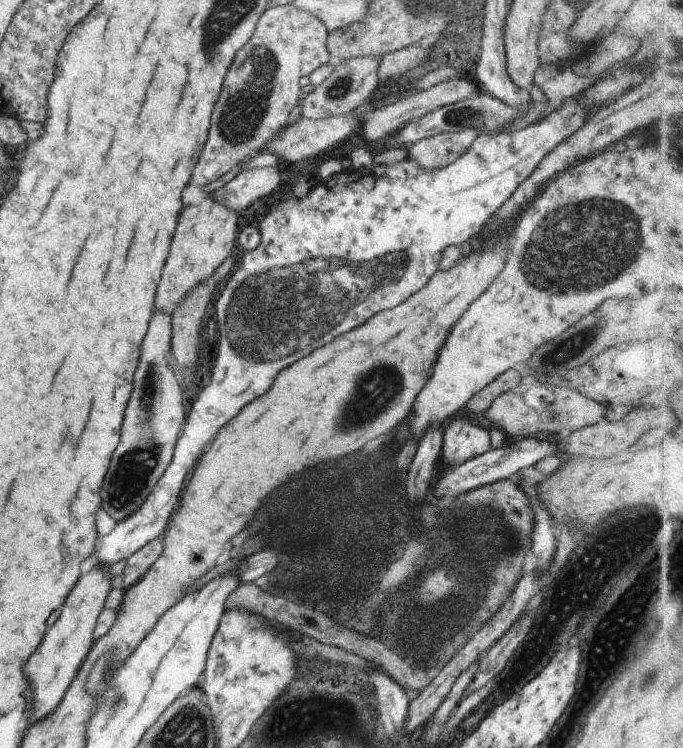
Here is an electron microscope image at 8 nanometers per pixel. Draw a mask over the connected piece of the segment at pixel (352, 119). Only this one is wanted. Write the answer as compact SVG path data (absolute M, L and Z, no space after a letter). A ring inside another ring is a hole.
M354 114L339 115L316 121L300 119L298 122L285 125L283 129L275 133L274 137L271 137L260 150L257 150L256 155L264 152L273 152L285 164L301 162L301 160L305 160L308 163L310 159L312 160L313 157L319 156L324 150L331 150L335 145L338 145L351 132L357 132L361 121L362 118L360 119Z

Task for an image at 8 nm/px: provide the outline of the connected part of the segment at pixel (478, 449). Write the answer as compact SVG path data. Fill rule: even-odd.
M463 418L451 419L453 422L447 424L443 430L443 446L441 446L441 460L445 466L459 466L465 460L471 460L473 456L479 456L490 449L490 436L487 430L477 427Z

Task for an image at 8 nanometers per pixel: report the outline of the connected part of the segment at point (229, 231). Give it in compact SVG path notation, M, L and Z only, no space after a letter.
M210 193L199 206L185 208L185 214L179 216L179 222L171 240L171 250L165 260L161 280L157 286L157 294L155 294L157 312L171 314L175 306L179 306L181 298L187 292L191 292L194 289L193 286L199 285L210 277L233 252L235 248L233 242L236 242L235 234L238 234L237 214L220 203L215 203Z

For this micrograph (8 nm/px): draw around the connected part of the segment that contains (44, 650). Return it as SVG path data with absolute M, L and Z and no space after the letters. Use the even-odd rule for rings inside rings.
M93 565L87 574L81 574L71 588L69 596L65 598L57 622L45 632L41 646L33 652L33 656L25 664L25 676L31 682L33 690L33 714L35 718L47 716L61 700L63 692L67 690L69 684L75 676L75 668L79 670L81 662L94 642L92 634L95 628L95 620L102 611L107 595L111 590L111 577L109 577L109 566L98 567Z

